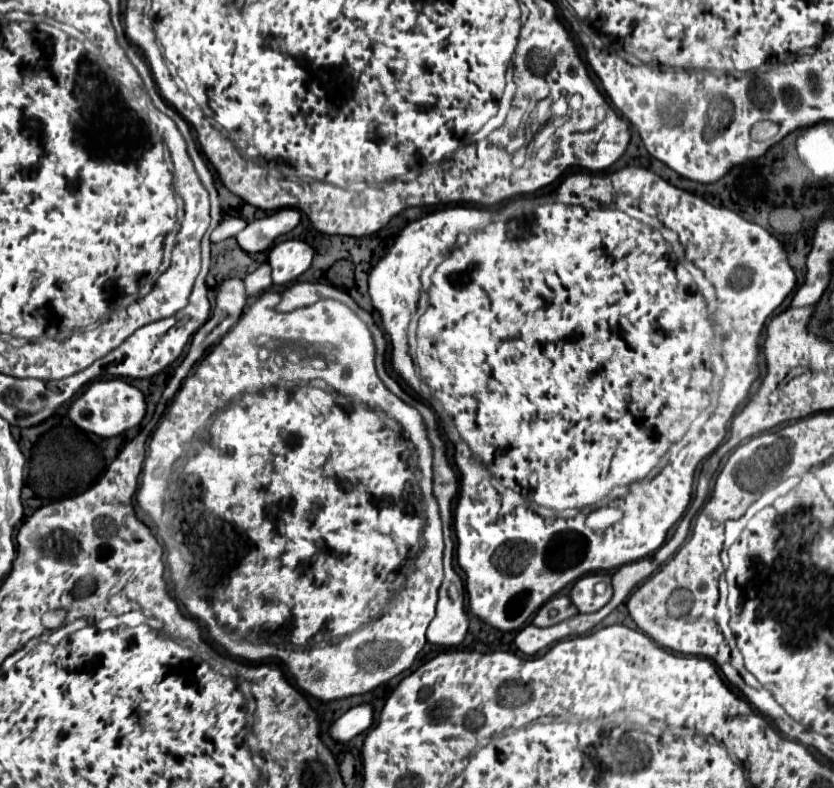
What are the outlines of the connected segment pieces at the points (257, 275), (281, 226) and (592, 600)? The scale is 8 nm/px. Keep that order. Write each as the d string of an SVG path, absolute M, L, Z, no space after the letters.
M262 265L258 267L254 273L246 275L244 279L244 285L246 285L246 293L248 295L260 295L264 291L268 291L272 287L272 277L270 277L270 265Z
M278 209L276 213L256 219L244 231L238 233L238 243L244 251L256 253L268 249L274 239L290 233L300 221L300 213L296 209Z
M586 575L580 577L570 593L568 593L572 605L578 609L578 613L594 613L608 599L612 597L612 587L610 587L610 575Z

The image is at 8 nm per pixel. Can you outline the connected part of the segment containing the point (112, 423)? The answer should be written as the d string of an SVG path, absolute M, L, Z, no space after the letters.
M94 381L88 385L84 395L72 401L68 409L70 421L88 433L96 433L100 437L116 437L132 427L136 427L146 415L146 401L140 389L126 381Z

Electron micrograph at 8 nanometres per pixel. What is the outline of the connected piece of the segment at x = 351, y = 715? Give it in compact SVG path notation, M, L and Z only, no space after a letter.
M356 705L356 707L348 709L342 717L338 717L336 721L330 723L328 735L336 743L348 743L356 735L368 731L368 727L372 727L372 723L374 723L372 707L370 705Z

